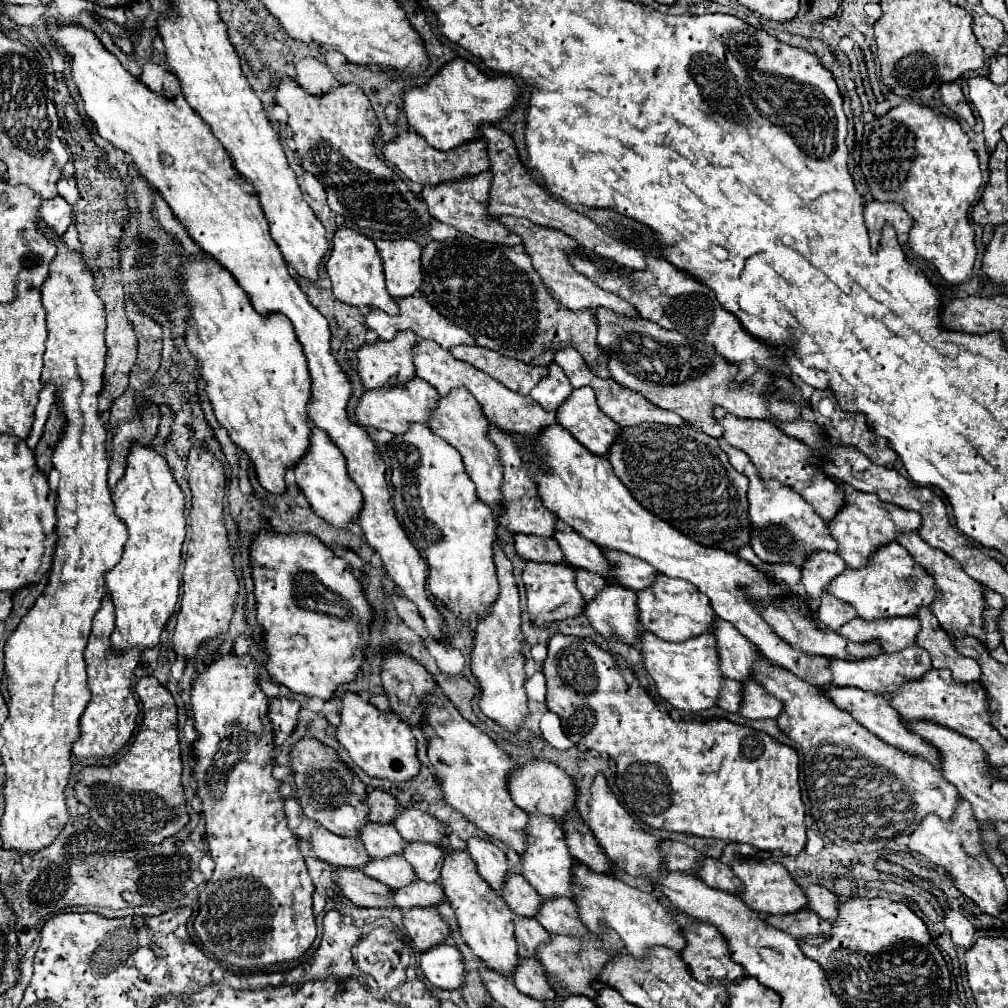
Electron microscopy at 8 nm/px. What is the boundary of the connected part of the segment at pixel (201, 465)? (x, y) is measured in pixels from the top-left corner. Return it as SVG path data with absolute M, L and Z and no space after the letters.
M194 443L188 451L188 485L192 491L192 511L190 511L190 543L184 563L184 583L180 613L174 631L174 649L178 655L192 659L200 643L208 637L224 633L232 619L232 605L238 595L236 565L232 559L232 545L224 525L224 487L226 473L222 463L204 447L204 443Z

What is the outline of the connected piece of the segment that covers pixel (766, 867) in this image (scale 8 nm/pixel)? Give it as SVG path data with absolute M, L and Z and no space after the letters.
M738 859L734 861L732 871L744 883L744 895L740 895L740 899L748 907L756 909L758 913L786 915L786 913L808 909L808 899L802 887L792 879L792 875L784 869L784 865L774 863L774 861L760 861L760 859Z

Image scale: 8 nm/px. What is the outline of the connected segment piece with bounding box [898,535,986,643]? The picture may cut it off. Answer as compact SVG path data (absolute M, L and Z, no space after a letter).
M902 535L898 539L898 543L904 549L908 549L908 553L916 559L916 563L920 563L924 569L928 569L928 573L934 577L936 587L940 591L940 597L932 605L932 613L938 617L944 631L948 631L956 639L970 635L970 637L976 637L980 643L984 643L986 633L984 633L984 617L982 617L982 611L984 611L984 587L982 587L982 583L978 583L976 579L972 579L964 571L960 571L960 565L952 557L930 547L926 541L920 539L920 535Z

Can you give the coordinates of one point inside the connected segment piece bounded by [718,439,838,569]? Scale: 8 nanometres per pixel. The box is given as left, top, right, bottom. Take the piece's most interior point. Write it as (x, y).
(785, 529)

